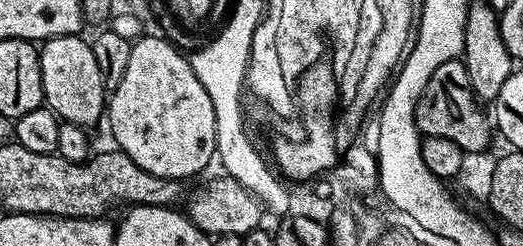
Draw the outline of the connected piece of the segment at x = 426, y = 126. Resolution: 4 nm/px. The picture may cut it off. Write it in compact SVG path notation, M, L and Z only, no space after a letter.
M462 60L441 63L441 67L433 71L429 83L425 83L425 91L421 91L415 108L415 126L423 137L453 139L453 143L457 143L464 154L479 153L490 143L491 133L493 137L492 122L488 114L487 117L483 114L482 108L484 106L469 83L469 71L463 66Z

